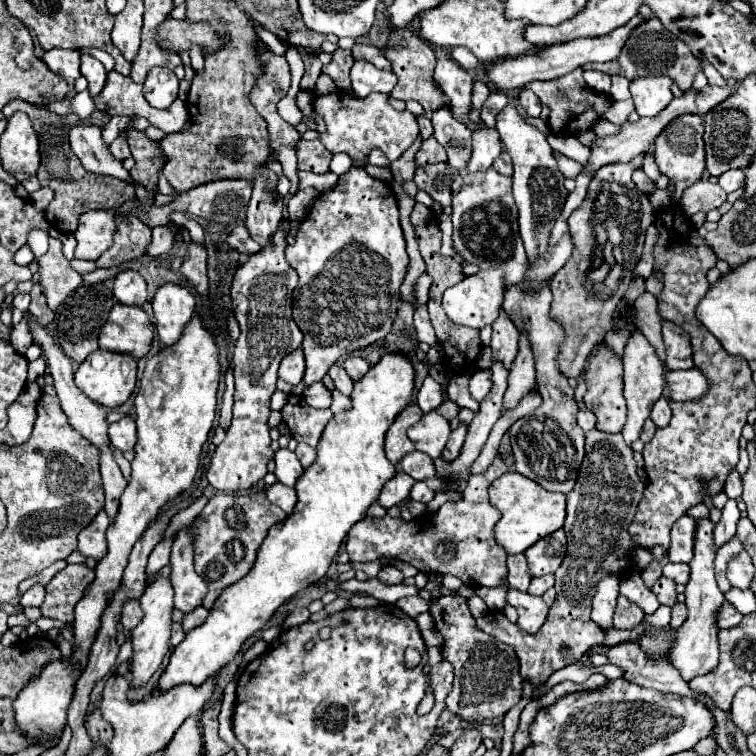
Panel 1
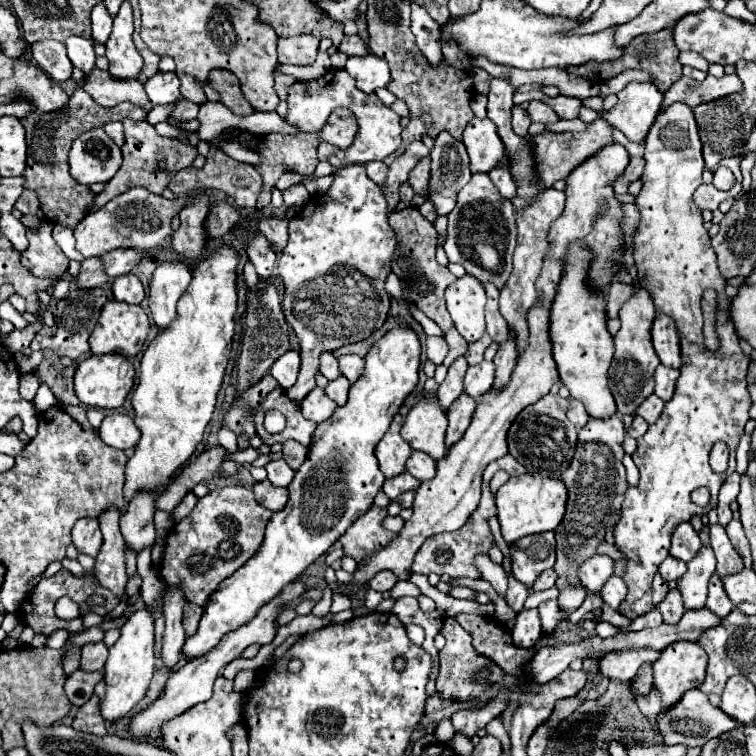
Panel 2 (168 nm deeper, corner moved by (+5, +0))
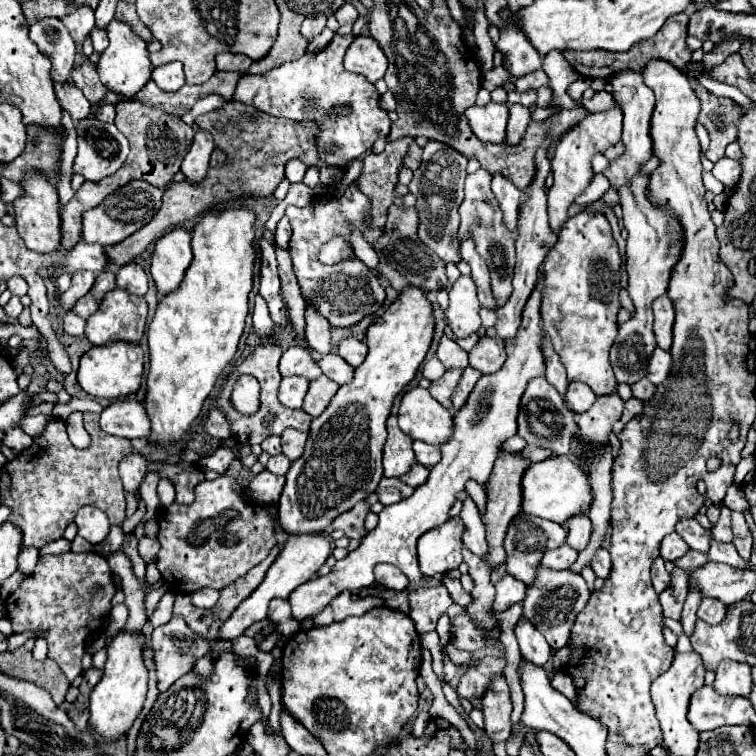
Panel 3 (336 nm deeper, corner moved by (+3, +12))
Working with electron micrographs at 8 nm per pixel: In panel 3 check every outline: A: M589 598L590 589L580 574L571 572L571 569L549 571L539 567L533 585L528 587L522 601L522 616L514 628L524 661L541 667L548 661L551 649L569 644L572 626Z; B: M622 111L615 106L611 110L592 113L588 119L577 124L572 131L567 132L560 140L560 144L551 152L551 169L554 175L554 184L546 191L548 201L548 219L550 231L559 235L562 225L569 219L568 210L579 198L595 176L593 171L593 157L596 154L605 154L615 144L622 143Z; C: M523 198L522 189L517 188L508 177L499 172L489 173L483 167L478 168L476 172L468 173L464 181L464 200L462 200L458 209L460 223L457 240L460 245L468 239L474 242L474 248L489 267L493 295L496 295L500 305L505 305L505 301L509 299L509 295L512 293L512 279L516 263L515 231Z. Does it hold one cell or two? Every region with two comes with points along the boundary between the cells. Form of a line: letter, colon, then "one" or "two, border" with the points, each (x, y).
A: two, border (522, 615), (535, 626), (552, 648)
B: one
C: two, border (492, 173), (489, 181), (490, 190), (500, 206), (504, 223), (514, 232)

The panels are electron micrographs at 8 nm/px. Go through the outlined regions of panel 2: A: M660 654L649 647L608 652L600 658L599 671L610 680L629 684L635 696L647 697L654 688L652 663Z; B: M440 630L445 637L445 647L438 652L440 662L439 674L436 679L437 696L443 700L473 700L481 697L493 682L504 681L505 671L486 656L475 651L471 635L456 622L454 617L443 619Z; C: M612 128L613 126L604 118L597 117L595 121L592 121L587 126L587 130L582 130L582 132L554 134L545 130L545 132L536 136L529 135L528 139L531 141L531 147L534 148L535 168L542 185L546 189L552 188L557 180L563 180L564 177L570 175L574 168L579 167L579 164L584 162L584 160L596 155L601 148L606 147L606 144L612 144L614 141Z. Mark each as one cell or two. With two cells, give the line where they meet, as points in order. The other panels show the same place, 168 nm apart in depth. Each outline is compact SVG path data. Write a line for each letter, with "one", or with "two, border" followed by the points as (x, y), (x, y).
A: two, border (651, 663), (643, 663), (636, 670), (629, 683)
B: one
C: one

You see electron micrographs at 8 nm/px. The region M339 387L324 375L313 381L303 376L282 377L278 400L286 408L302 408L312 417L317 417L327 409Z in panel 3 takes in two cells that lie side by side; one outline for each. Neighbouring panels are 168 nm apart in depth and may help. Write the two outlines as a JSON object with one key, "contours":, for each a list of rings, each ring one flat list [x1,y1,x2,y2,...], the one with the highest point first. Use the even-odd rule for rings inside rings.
{"contours":[[[324,375,310,381,302,409,312,417,321,415,331,403,331,399,335,396,339,387,339,384]],[[303,376,282,377,279,385,278,400,286,408,302,408,310,381]]]}

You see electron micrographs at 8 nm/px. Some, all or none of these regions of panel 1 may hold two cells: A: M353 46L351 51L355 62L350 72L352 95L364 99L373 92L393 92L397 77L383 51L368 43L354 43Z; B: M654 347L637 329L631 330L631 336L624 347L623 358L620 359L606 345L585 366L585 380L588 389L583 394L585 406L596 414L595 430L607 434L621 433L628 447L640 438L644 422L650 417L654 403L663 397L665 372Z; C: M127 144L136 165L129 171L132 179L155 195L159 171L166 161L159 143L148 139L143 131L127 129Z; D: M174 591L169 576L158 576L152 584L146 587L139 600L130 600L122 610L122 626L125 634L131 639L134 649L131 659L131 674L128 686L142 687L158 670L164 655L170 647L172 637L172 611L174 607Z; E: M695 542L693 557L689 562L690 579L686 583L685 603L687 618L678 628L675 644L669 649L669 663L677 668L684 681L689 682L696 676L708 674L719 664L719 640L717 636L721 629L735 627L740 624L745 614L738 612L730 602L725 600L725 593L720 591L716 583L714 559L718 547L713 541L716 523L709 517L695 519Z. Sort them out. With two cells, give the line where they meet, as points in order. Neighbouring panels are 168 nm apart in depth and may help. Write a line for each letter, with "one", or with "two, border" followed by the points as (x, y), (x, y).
A: two, border (355, 61), (363, 59), (380, 69), (390, 71)
B: two, border (621, 359), (623, 398), (627, 407), (626, 419), (620, 430), (621, 432)
C: one
D: two, border (139, 600), (138, 603), (143, 615), (141, 620), (128, 634)
E: two, border (724, 598), (716, 612), (716, 622), (721, 628)

